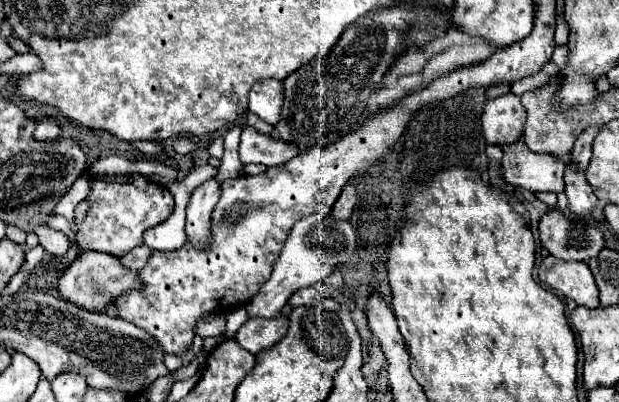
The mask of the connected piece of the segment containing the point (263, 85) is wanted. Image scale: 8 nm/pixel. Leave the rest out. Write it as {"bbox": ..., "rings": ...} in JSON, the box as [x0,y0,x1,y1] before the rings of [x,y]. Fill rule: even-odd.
{"bbox":[249,80,283,122],"rings":[[[259,80],[249,92],[249,110],[255,112],[265,122],[279,122],[279,110],[283,104],[283,82],[279,80]]]}

